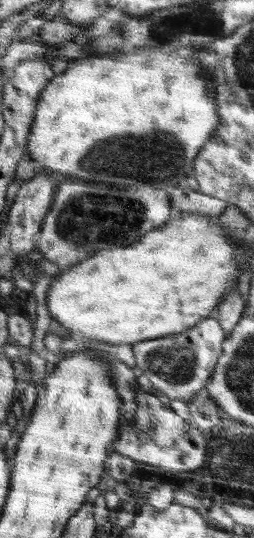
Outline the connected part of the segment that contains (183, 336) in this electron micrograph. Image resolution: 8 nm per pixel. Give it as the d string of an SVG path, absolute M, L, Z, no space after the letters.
M213 315L208 316L208 318L204 318L204 321L202 323L199 323L193 328L189 328L186 333L174 334L161 338L151 339L146 342L136 343L132 345L132 351L134 351L134 357L136 357L137 367L140 368L140 370L142 370L142 374L144 374L144 376L146 376L146 378L150 380L156 392L166 395L170 400L191 401L191 399L194 398L194 396L198 393L198 390L201 390L206 386L207 381L210 379L210 376L212 376L212 372L214 371L214 368L218 363L218 358L222 355L223 343L225 342L225 338L225 333L221 330L220 324L216 321L216 316Z

